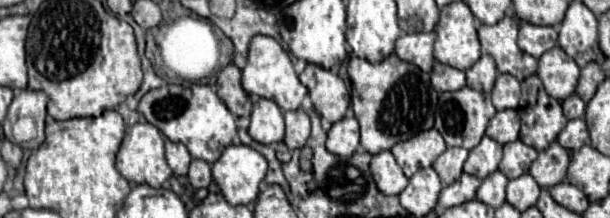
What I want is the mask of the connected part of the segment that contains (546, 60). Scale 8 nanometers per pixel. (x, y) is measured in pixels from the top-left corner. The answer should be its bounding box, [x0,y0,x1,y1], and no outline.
[538,46,580,100]

